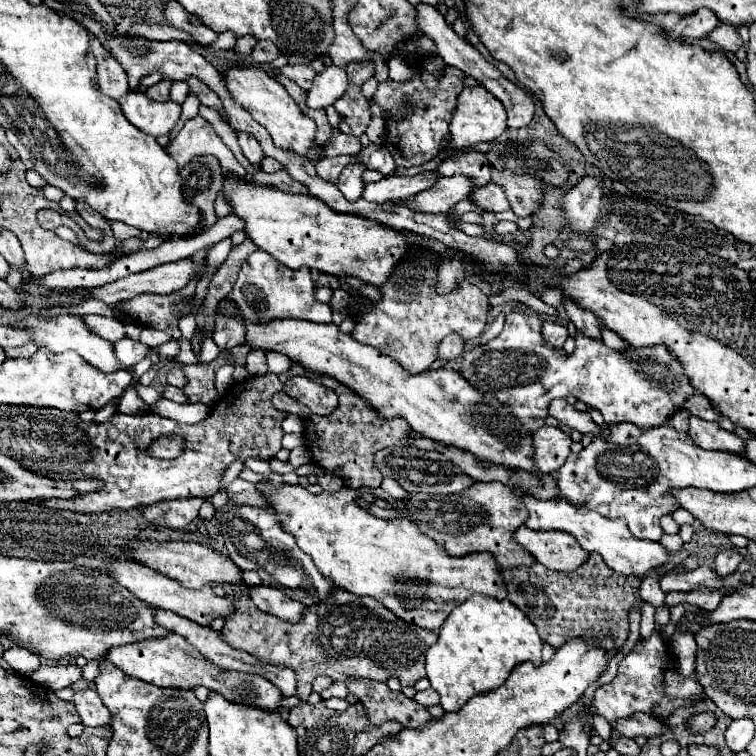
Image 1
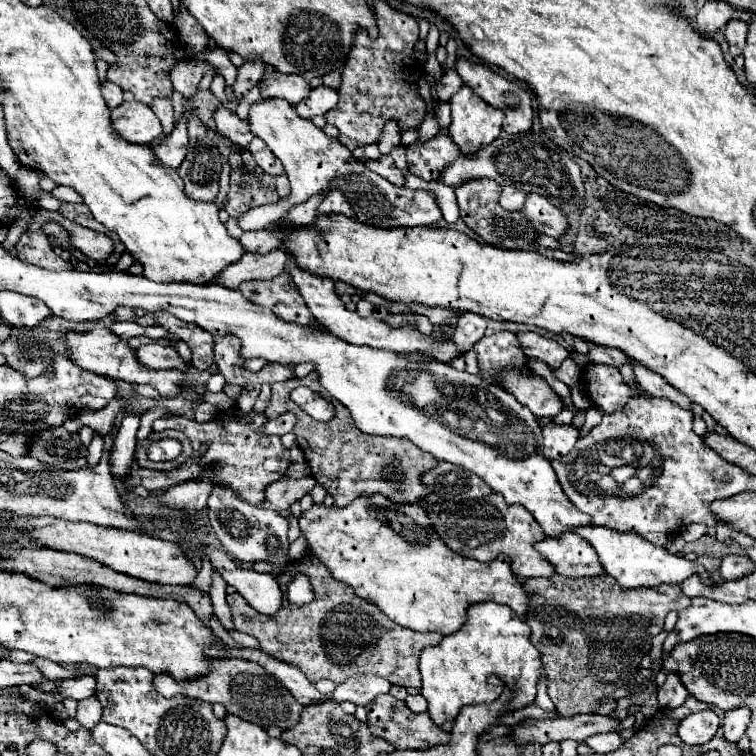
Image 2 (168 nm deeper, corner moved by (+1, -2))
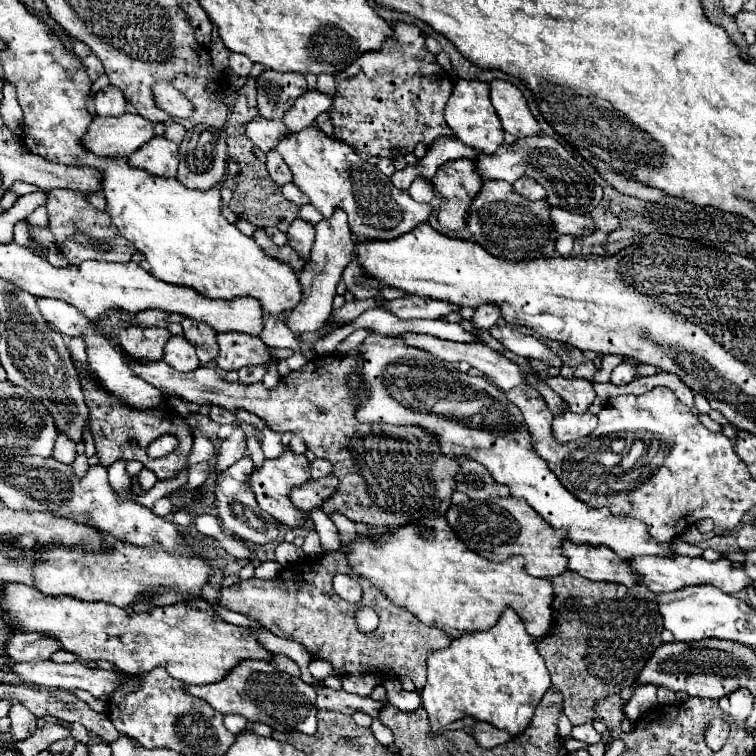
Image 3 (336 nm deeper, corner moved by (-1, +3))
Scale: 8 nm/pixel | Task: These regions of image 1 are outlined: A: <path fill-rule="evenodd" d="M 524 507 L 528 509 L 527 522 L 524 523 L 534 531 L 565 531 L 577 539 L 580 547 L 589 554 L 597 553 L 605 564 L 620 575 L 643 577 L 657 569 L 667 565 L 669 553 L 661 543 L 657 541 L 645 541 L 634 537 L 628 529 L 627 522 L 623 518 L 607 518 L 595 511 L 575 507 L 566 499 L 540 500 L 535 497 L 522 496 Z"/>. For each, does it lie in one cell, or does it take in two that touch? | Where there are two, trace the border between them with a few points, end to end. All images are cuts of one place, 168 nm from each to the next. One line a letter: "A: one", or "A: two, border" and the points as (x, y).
A: one

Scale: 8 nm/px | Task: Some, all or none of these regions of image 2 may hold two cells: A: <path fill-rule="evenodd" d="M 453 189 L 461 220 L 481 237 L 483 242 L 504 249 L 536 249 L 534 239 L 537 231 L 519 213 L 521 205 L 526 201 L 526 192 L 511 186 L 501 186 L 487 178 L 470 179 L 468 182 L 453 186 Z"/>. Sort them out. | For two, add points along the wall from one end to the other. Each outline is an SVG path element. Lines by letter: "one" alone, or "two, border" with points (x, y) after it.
A: two, border (502, 186), (498, 191), (497, 202), (506, 210), (518, 212)

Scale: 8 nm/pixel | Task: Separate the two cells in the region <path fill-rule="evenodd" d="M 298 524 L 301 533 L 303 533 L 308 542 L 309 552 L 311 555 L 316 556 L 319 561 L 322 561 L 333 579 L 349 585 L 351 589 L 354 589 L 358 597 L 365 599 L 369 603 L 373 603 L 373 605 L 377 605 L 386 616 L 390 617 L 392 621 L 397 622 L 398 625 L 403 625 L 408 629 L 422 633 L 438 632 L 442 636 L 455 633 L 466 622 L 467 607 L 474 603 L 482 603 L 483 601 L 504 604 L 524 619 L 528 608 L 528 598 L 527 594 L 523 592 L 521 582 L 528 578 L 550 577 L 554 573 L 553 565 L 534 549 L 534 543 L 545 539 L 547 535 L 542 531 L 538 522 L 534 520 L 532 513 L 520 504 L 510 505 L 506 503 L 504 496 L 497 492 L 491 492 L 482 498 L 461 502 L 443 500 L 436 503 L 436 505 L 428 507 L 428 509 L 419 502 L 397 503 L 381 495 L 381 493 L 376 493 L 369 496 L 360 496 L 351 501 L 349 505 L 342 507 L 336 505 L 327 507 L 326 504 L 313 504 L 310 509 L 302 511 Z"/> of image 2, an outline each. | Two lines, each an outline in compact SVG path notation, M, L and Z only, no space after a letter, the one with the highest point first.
M491 492L482 498L461 502L443 500L428 507L427 516L438 537L458 555L480 562L507 555L512 573L521 581L550 577L554 573L553 565L534 549L534 543L545 539L547 535L530 511L520 504L506 503L501 493Z
M376 493L360 496L342 507L313 504L310 509L302 511L298 524L308 542L309 552L322 561L333 579L349 585L358 597L377 605L398 625L422 633L450 635L466 622L467 607L483 601L504 604L518 616L525 618L528 608L527 594L523 592L522 581L512 573L508 556L480 562L454 553L432 529L427 507L419 502L397 503Z

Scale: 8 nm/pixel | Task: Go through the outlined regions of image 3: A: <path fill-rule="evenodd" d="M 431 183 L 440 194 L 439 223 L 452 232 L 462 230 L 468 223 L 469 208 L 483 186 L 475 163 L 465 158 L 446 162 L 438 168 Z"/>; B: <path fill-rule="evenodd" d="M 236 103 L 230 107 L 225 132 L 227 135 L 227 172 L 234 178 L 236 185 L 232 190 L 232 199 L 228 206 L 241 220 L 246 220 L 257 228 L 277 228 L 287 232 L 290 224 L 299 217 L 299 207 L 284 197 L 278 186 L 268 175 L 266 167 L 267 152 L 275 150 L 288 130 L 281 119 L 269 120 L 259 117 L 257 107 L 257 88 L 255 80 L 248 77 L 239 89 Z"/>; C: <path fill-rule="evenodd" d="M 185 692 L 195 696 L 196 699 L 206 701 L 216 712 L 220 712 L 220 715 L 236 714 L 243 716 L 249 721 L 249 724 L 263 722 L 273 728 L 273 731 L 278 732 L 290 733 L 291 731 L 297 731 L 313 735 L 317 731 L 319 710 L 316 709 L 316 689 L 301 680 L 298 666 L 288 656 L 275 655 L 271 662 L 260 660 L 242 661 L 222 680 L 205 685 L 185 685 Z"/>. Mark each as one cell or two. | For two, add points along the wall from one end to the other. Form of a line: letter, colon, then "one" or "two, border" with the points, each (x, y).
A: one
B: two, border (258, 117), (246, 126), (244, 134), (266, 153)
C: two, border (270, 663), (293, 677), (300, 677)

